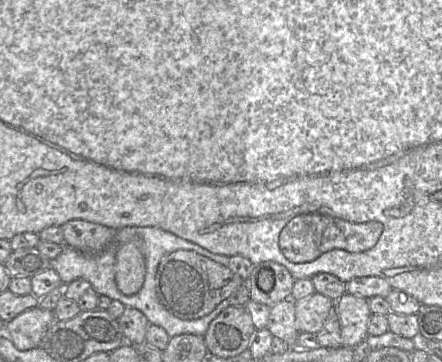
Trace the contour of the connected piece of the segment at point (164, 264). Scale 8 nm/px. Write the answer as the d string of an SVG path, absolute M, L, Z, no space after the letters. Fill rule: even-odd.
M177 250L162 257L156 273L156 293L161 305L182 320L196 320L210 314L219 303L228 299L244 280L227 266L217 263L192 250Z

